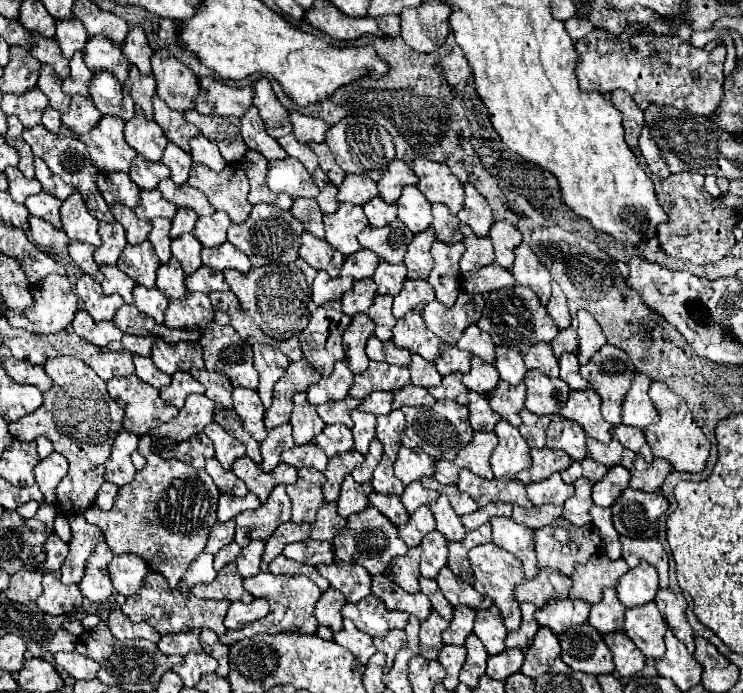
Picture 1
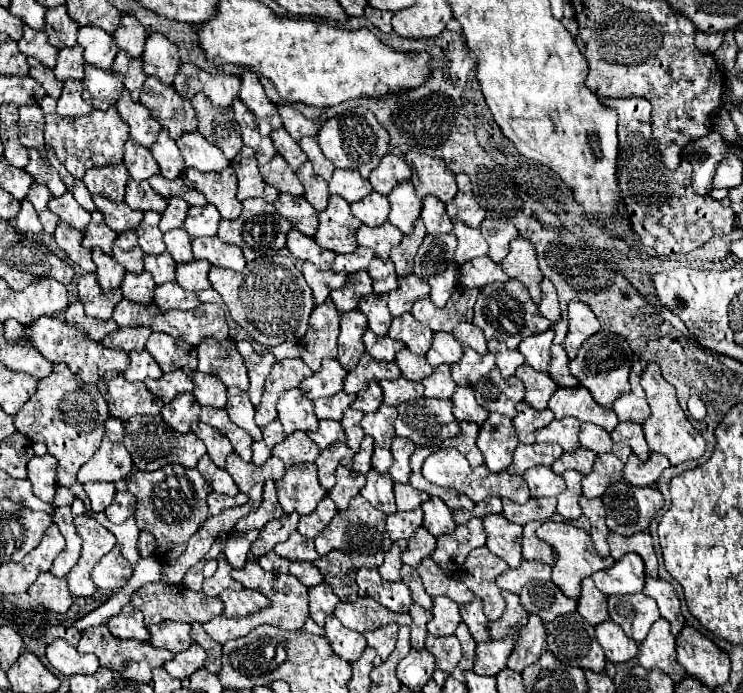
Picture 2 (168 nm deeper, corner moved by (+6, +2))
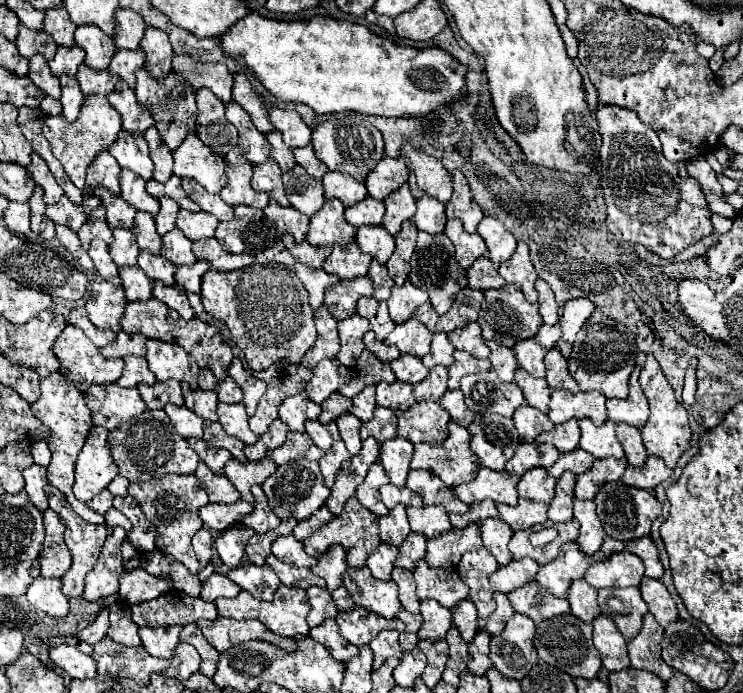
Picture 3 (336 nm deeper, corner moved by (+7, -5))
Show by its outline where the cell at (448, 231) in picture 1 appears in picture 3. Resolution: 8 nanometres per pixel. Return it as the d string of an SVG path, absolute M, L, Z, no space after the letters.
M430 197L418 199L418 211L414 215L414 225L418 227L418 231L426 231L432 235L442 233L444 225L446 225L444 205Z

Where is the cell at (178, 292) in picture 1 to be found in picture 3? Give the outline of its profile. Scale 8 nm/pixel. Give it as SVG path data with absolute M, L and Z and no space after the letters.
M140 251L138 255L138 265L142 271L152 279L152 281L162 281L166 285L174 285L174 265L164 259L162 255L154 255L148 251Z

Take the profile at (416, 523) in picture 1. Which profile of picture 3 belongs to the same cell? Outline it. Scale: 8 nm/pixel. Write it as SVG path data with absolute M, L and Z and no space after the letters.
M396 505L394 509L390 509L386 515L378 517L378 533L382 541L400 545L408 533L410 533L410 525L408 525L408 517L406 517L406 507L404 505Z

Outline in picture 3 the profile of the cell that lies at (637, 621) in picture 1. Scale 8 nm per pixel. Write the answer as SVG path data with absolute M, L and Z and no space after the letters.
M638 587L600 589L598 603L602 615L608 615L626 639L634 637L640 631L642 615L648 611L648 605L642 599Z

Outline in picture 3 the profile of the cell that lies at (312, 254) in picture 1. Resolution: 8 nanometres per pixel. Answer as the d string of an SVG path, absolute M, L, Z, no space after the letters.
M282 235L282 243L286 245L286 249L288 249L298 261L302 261L302 263L314 267L314 269L320 269L322 263L326 261L328 253L332 251L332 249L328 249L328 247L314 247L314 245L310 245L308 241L296 243L294 237L288 237L288 235Z

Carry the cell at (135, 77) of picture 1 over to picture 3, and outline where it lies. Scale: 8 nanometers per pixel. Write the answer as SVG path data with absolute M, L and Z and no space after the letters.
M134 49L134 51L116 51L108 71L112 71L114 75L118 75L120 79L124 79L128 85L132 85L134 89L134 71L140 69L144 65L144 51L142 49Z

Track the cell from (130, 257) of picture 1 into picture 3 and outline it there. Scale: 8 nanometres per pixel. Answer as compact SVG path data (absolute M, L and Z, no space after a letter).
M114 229L114 243L110 245L110 255L118 267L122 265L136 265L138 259L138 245L130 229Z

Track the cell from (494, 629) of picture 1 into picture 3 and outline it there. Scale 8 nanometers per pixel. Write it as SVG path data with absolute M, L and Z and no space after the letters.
M468 599L460 601L460 605L456 605L456 609L452 609L452 623L460 631L460 635L466 643L470 643L476 635L476 619L478 619L478 611L472 605L472 601L468 601Z

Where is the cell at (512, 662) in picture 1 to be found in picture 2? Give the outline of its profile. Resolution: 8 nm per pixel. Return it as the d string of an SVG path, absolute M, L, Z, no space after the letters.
M513 638L477 644L477 656L475 656L473 672L483 674L483 676L499 674L507 666L509 652L513 652Z

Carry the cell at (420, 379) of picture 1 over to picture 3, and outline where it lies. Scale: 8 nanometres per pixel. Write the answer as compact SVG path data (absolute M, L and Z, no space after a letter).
M400 355L390 365L392 365L394 375L400 381L406 381L406 383L412 383L412 385L418 383L418 381L422 381L428 375L428 369L424 367L422 359L416 357L416 355Z

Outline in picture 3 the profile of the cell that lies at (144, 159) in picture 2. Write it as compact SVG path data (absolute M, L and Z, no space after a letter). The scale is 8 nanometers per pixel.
M120 131L120 137L108 147L108 153L118 161L122 169L130 169L136 175L144 177L146 181L152 179L152 159L148 155L148 145L144 141L144 135L136 137L136 133Z

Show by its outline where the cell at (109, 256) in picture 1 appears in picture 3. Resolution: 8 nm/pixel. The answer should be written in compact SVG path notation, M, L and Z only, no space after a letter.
M98 205L90 215L88 221L78 229L78 237L84 245L84 249L88 249L92 239L102 239L108 245L112 243L112 229L106 223L106 209L102 205Z

